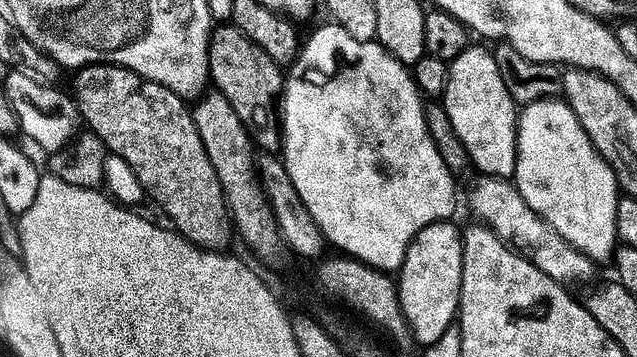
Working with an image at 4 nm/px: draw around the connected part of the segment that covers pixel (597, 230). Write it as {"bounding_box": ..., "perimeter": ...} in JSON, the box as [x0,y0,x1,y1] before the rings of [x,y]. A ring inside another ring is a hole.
{"bounding_box":[513,100,620,263],"perimeter":[[[565,100],[537,101],[521,110],[518,166],[513,180],[528,207],[543,217],[571,247],[595,263],[615,256],[620,245],[616,227],[616,207],[620,200],[618,177],[598,154]]]}

